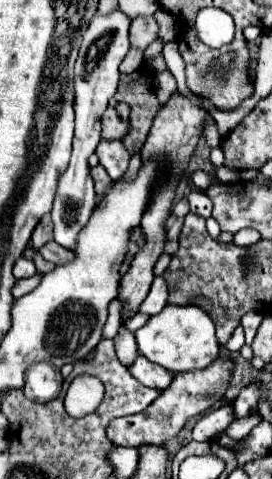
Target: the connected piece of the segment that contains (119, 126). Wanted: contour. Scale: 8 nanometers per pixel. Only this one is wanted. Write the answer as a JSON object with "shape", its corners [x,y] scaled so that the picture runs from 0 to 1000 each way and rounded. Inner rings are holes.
{"shape":[[[397,225],[375,242],[375,288],[390,292],[441,292],[471,276],[471,259],[441,251],[419,225]]]}

